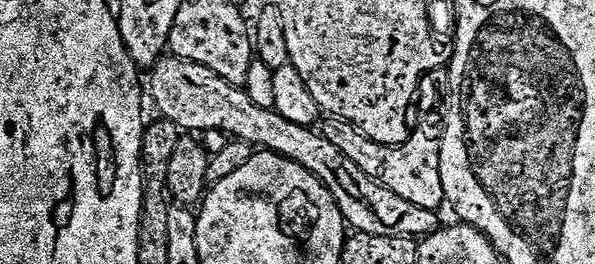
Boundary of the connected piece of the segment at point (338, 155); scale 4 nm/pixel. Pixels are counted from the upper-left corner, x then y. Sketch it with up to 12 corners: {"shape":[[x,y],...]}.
{"shape":[[150,65],[149,96],[187,132],[225,132],[324,185],[354,231],[422,236],[434,209],[363,174],[316,129],[207,66]]}

